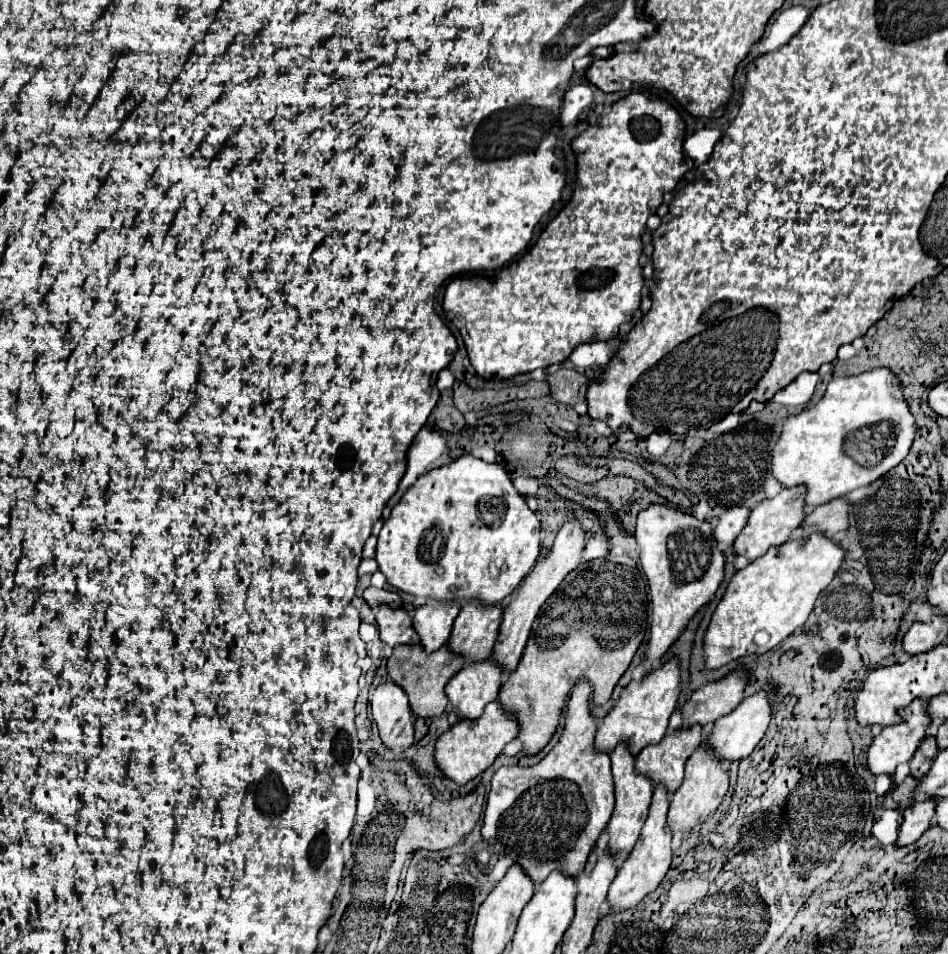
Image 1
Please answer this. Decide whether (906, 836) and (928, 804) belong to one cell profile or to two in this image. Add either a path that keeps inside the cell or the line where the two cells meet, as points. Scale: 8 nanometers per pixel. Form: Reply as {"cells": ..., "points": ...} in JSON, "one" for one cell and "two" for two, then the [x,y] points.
{"cells":"one","points":[[914,819]]}

